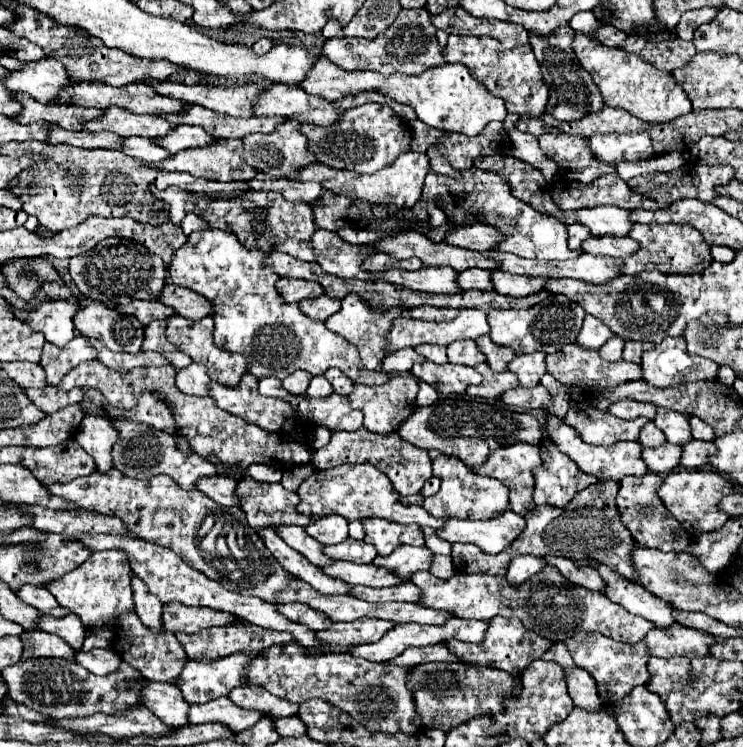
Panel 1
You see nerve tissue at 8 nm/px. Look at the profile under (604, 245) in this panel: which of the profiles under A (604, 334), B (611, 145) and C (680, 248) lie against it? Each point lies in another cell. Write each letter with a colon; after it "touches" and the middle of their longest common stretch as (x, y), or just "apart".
A: apart
B: apart
C: touches (638, 248)

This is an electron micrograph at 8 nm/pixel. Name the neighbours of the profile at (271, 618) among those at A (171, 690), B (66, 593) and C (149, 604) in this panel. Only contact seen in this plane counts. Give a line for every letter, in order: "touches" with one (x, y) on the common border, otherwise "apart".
A: apart
B: touches (120, 551)
C: touches (147, 588)

